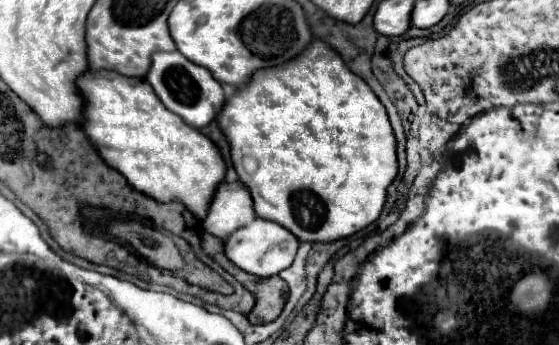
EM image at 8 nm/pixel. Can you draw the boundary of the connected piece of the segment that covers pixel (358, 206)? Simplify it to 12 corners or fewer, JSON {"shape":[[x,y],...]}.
{"shape":[[320,39],[216,123],[298,241],[378,219],[396,139]]}

